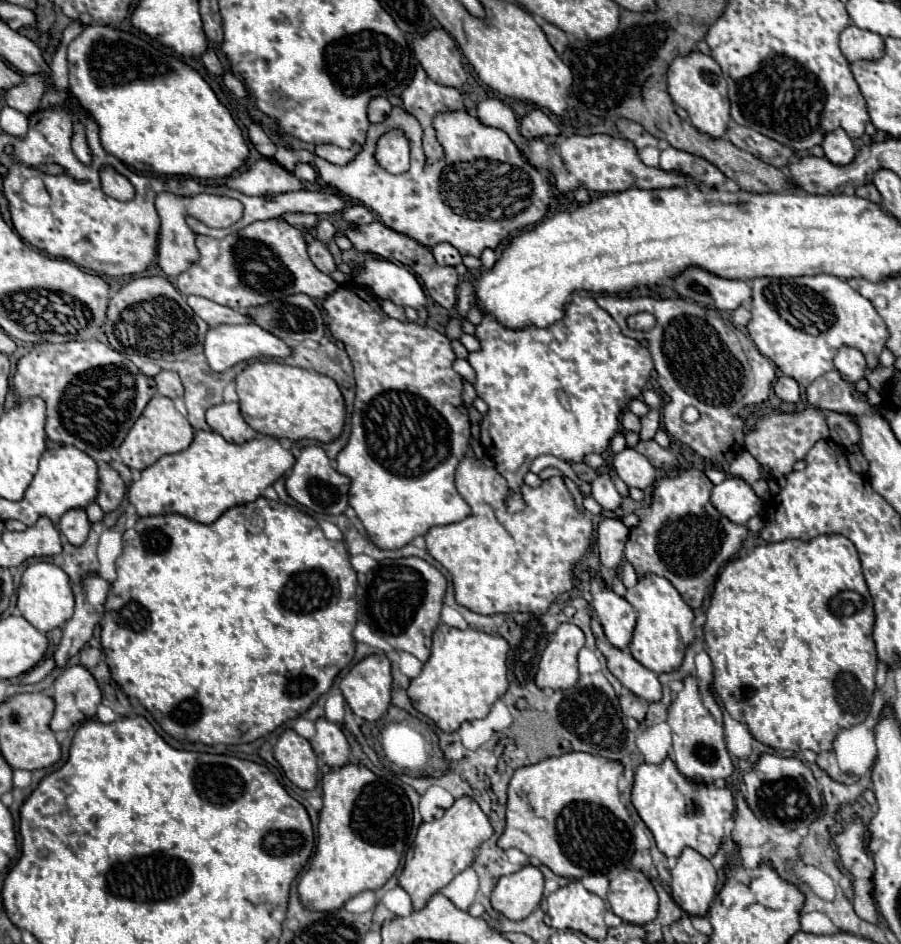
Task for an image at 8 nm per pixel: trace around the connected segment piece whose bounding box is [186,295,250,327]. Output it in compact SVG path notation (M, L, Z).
M188 295L186 303L190 305L190 309L204 319L210 327L214 325L222 325L222 323L250 323L250 319L242 313L242 311L234 311L230 307L218 305L214 301L208 301L204 297L196 297L196 295Z

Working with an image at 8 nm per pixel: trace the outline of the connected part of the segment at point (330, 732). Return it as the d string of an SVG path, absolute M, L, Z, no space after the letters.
M318 717L316 719L316 735L310 739L314 753L318 759L322 759L326 765L330 767L344 767L348 763L350 757L350 745L346 735L342 733L342 729L324 719Z

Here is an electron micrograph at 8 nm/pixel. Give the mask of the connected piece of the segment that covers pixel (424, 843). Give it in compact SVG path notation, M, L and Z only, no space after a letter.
M472 797L456 799L454 805L446 809L442 819L422 823L413 847L406 853L404 871L398 877L398 883L410 895L414 909L422 909L434 893L438 893L454 879L454 875L470 867L474 861L474 849L478 849L486 839L490 839L492 833L494 829L488 817Z

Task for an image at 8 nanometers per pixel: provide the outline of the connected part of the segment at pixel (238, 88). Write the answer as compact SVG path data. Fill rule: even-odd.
M232 73L224 75L224 83L226 83L226 87L228 87L236 97L246 97L246 89L244 89L242 81L240 81L240 79L236 79Z

